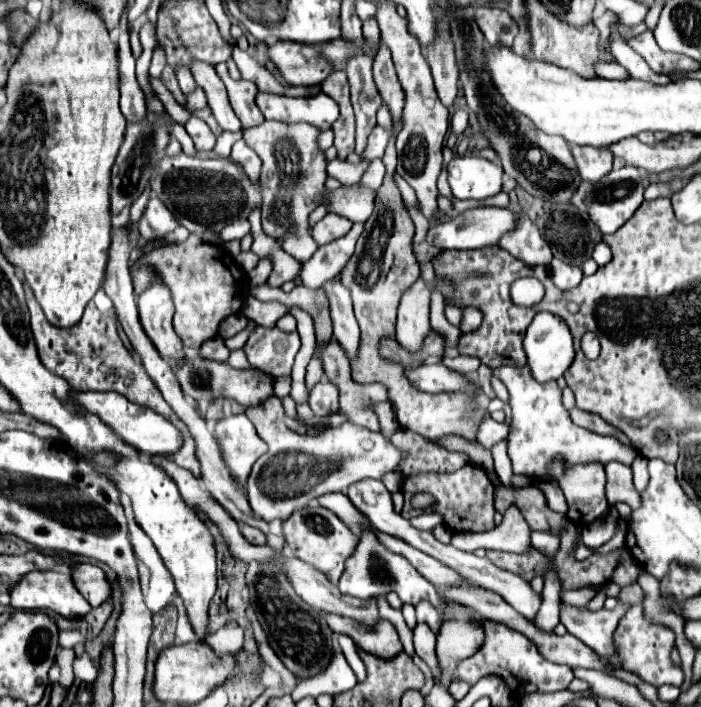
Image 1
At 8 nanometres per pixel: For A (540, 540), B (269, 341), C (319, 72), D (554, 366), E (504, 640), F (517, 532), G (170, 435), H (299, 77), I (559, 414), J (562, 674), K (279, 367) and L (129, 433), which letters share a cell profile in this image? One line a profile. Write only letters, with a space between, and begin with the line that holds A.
A
B K
C H
D
E J
F
G L
I

